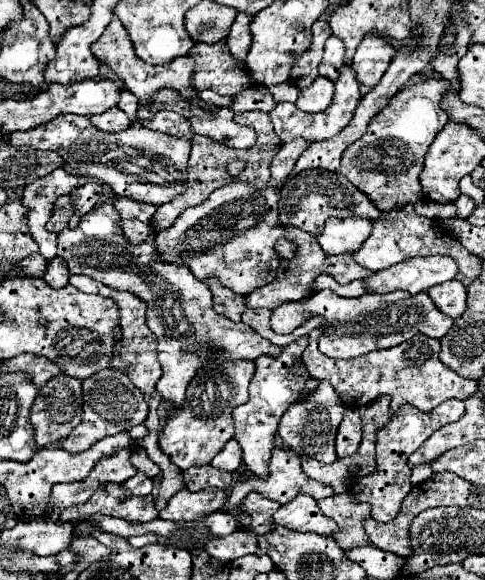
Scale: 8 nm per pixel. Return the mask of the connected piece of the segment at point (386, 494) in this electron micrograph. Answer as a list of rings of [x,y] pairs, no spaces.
[[[447,400],[445,404],[435,406],[435,410],[431,412],[421,412],[411,404],[403,404],[401,410],[391,412],[389,422],[377,430],[377,458],[375,458],[377,470],[373,474],[355,478],[347,492],[355,498],[355,502],[367,502],[371,506],[371,516],[377,522],[393,520],[401,508],[401,500],[411,490],[411,482],[409,482],[411,470],[407,466],[407,456],[411,456],[441,426],[459,420],[463,412],[465,406],[461,400]]]

